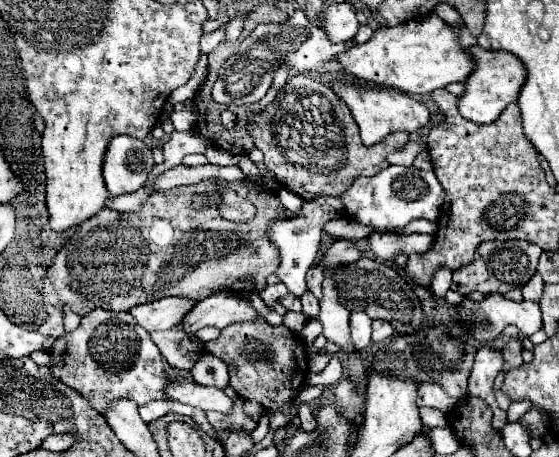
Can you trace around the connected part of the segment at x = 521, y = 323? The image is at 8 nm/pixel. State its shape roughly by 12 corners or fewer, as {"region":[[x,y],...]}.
{"region":[[504,294],[464,298],[450,318],[492,342],[508,324],[522,336],[542,328],[538,302]]}

